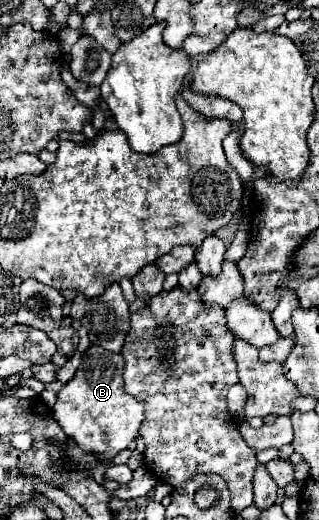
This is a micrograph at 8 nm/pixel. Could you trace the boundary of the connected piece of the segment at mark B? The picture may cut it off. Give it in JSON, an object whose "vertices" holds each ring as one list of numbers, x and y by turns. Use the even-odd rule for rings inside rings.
{"vertices":[[91,346,83,354,75,378,59,392,53,418,81,450,95,456,115,456,125,450,129,442,137,438,145,410,141,402,135,402,135,398,123,390,123,356,107,354,107,350,99,346]]}

